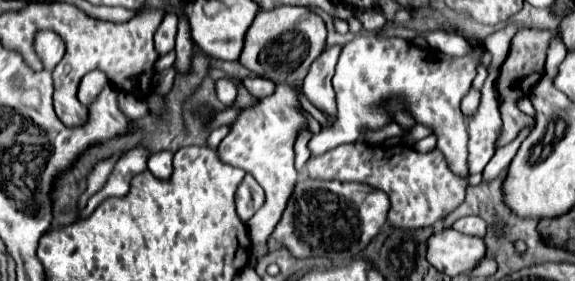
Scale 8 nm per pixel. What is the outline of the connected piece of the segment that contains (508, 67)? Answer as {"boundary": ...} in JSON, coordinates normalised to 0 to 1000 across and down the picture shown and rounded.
{"boundary":[[[904,107],[894,135],[890,135],[890,164],[887,164],[887,185],[883,185],[883,206],[880,221],[873,228],[873,249],[870,249],[870,278],[866,278],[866,335],[870,335],[870,399],[873,399],[873,434],[877,434],[877,456],[873,456],[873,491],[866,498],[866,527],[870,520],[880,520],[887,512],[901,470],[925,441],[929,420],[908,406],[901,384],[897,384],[897,363],[911,342],[922,335],[925,306],[936,292],[936,278],[943,278],[946,263],[946,221],[950,221],[950,149],[957,149],[957,121],[963,114],[943,114],[943,107]]]}

